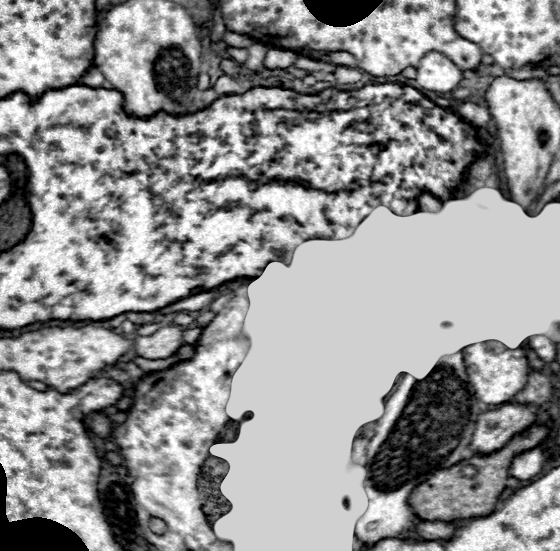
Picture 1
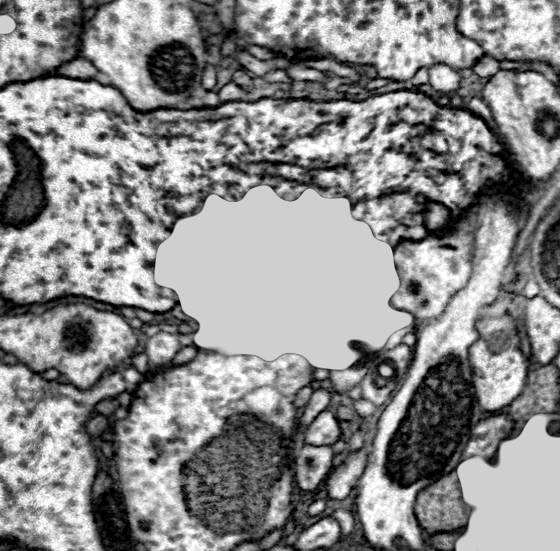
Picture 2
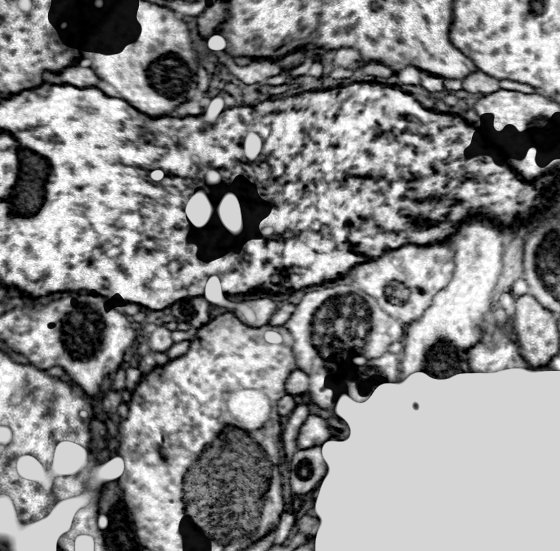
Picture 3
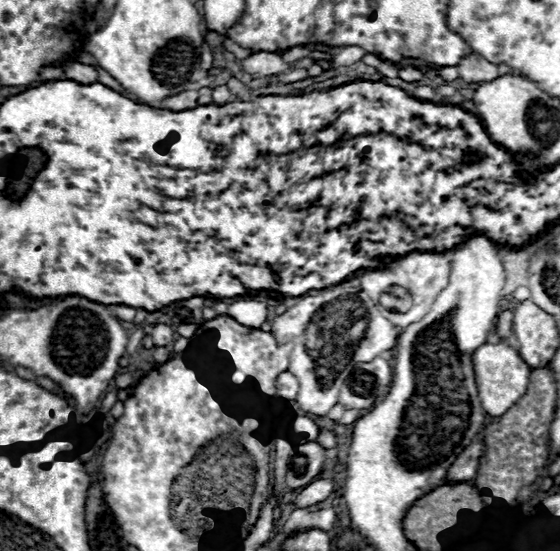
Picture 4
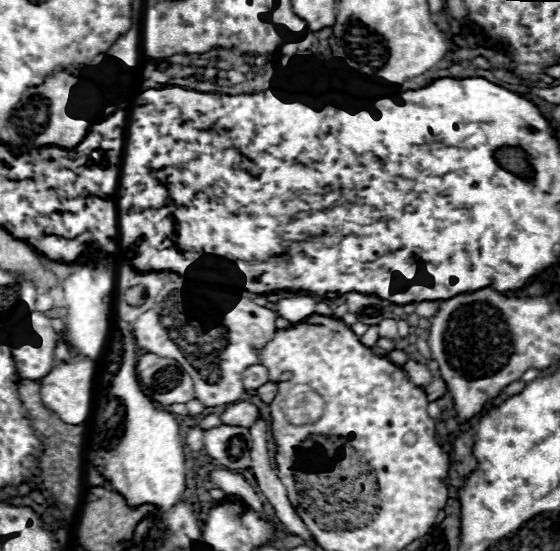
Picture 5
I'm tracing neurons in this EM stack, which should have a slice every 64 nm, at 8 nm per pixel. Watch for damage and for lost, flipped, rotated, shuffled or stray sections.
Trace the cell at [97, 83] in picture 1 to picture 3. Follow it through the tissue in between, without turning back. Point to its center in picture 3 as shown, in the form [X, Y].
[82, 76]

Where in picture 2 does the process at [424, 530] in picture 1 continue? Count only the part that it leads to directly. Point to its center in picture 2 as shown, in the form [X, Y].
[446, 542]

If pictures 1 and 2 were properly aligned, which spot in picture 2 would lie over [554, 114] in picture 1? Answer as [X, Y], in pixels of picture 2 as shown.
[559, 109]

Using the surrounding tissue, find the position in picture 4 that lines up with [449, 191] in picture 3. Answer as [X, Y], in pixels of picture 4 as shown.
[454, 194]

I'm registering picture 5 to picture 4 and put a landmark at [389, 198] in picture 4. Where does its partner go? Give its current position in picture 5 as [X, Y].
[145, 194]

